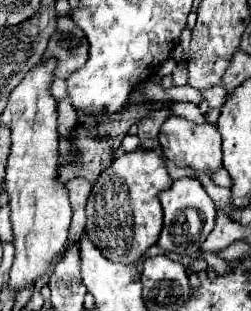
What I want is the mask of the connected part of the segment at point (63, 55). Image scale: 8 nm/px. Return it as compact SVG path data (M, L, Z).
M70 16L58 18L58 28L44 52L44 58L50 56L58 56L60 64L54 76L62 80L66 80L88 60L88 38L84 38L84 32L72 22Z

